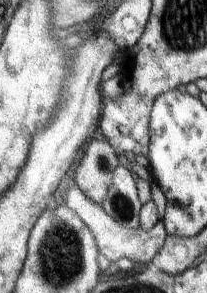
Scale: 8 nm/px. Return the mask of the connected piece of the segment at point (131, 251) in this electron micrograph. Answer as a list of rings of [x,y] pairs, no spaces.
[[[76,184],[65,191],[63,203],[81,218],[81,221],[94,235],[98,250],[111,261],[113,266],[116,261],[123,258],[135,261],[135,263],[151,264],[152,259],[161,251],[165,238],[168,236],[161,219],[149,231],[142,230],[140,227],[137,229],[123,227],[110,215],[107,215],[100,205],[91,201]]]

